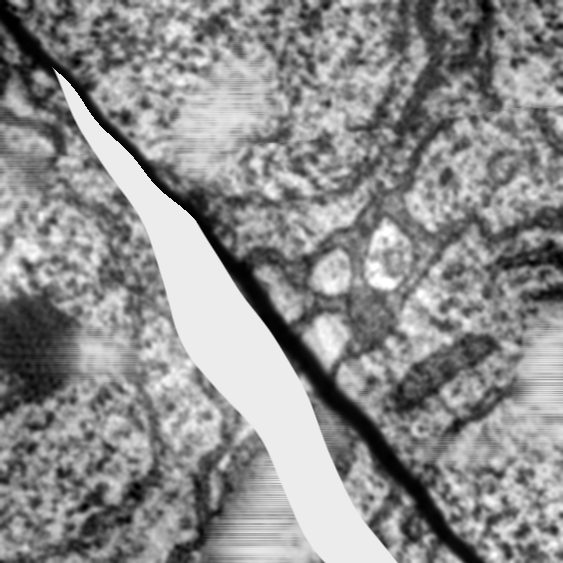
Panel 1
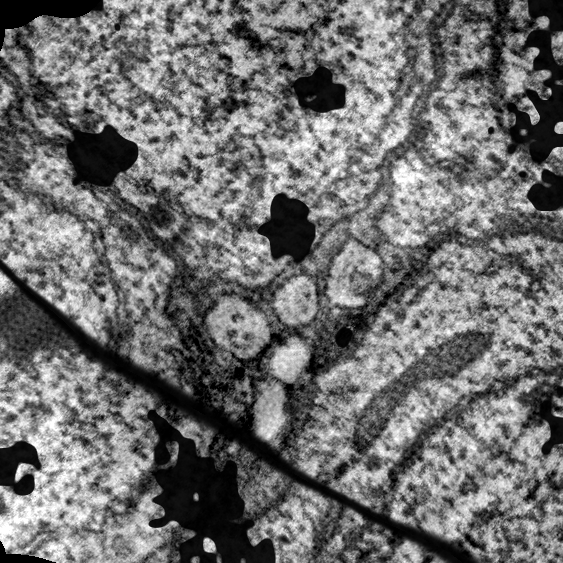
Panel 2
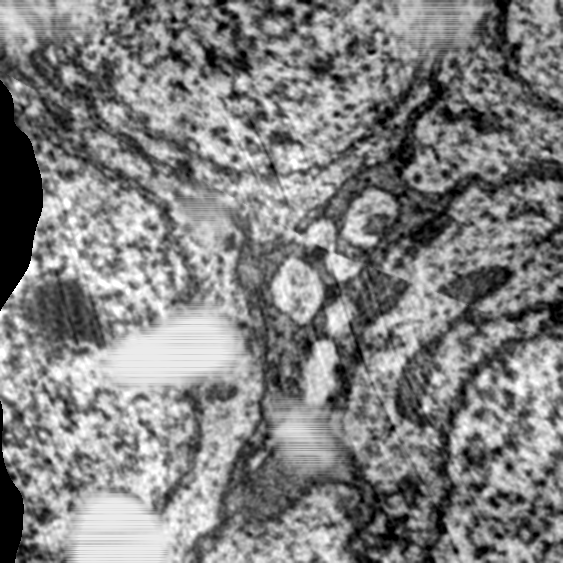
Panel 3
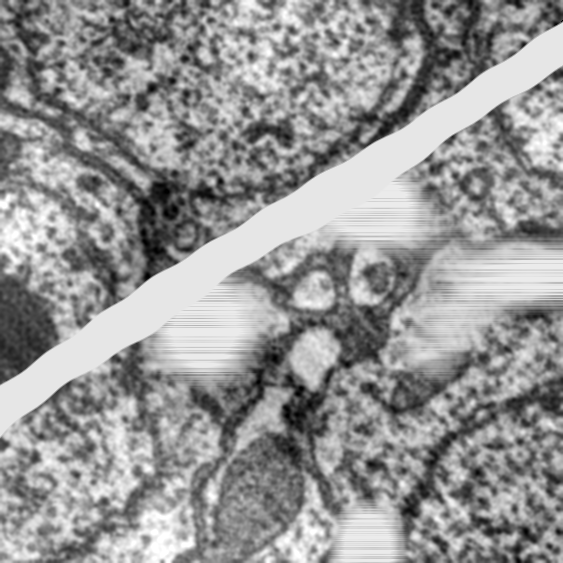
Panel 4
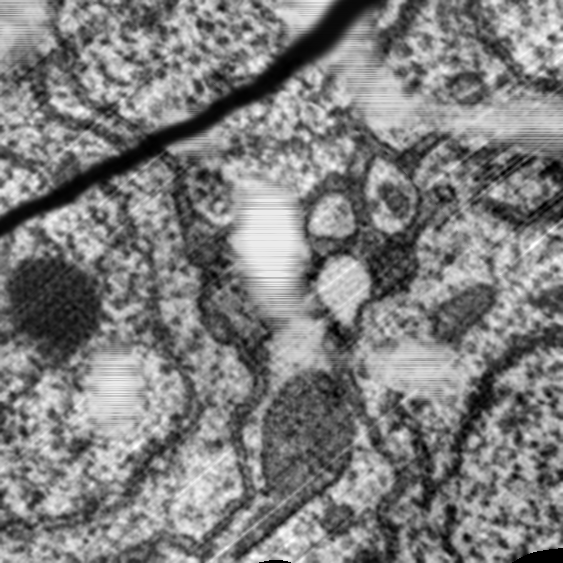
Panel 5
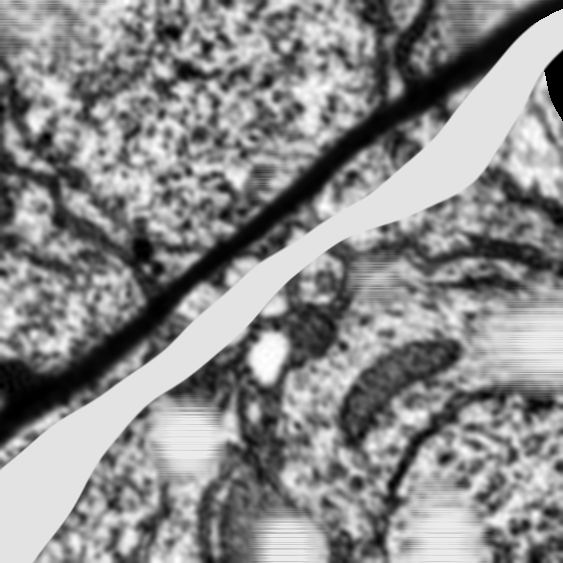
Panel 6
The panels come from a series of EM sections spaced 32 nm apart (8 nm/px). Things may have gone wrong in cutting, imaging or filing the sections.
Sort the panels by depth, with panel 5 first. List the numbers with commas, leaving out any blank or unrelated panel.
5, 4, 1, 6, 2, 3

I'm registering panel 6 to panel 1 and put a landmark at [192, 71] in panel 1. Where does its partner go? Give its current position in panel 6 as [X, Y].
[170, 115]

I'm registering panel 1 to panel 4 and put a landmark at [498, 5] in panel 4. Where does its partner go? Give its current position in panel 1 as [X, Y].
[506, 7]

